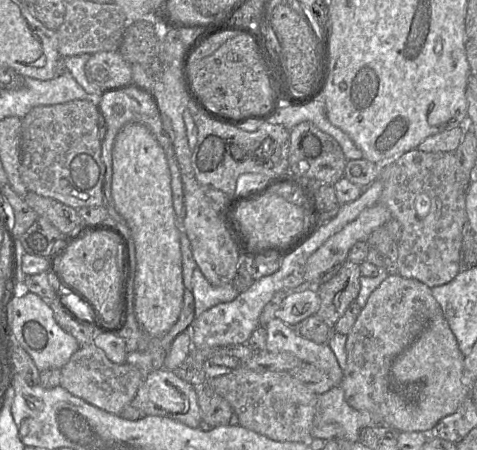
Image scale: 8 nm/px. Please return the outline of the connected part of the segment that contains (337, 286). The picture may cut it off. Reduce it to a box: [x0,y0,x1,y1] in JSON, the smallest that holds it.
[317,260,360,328]

